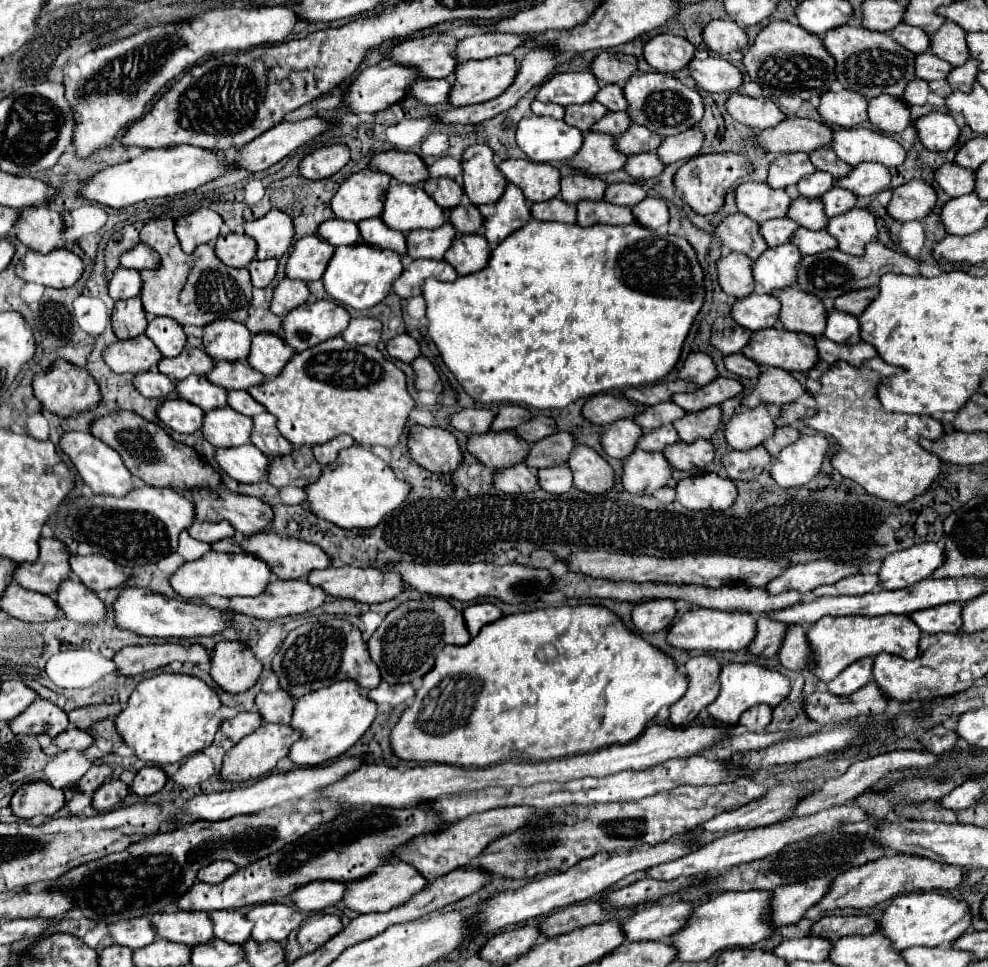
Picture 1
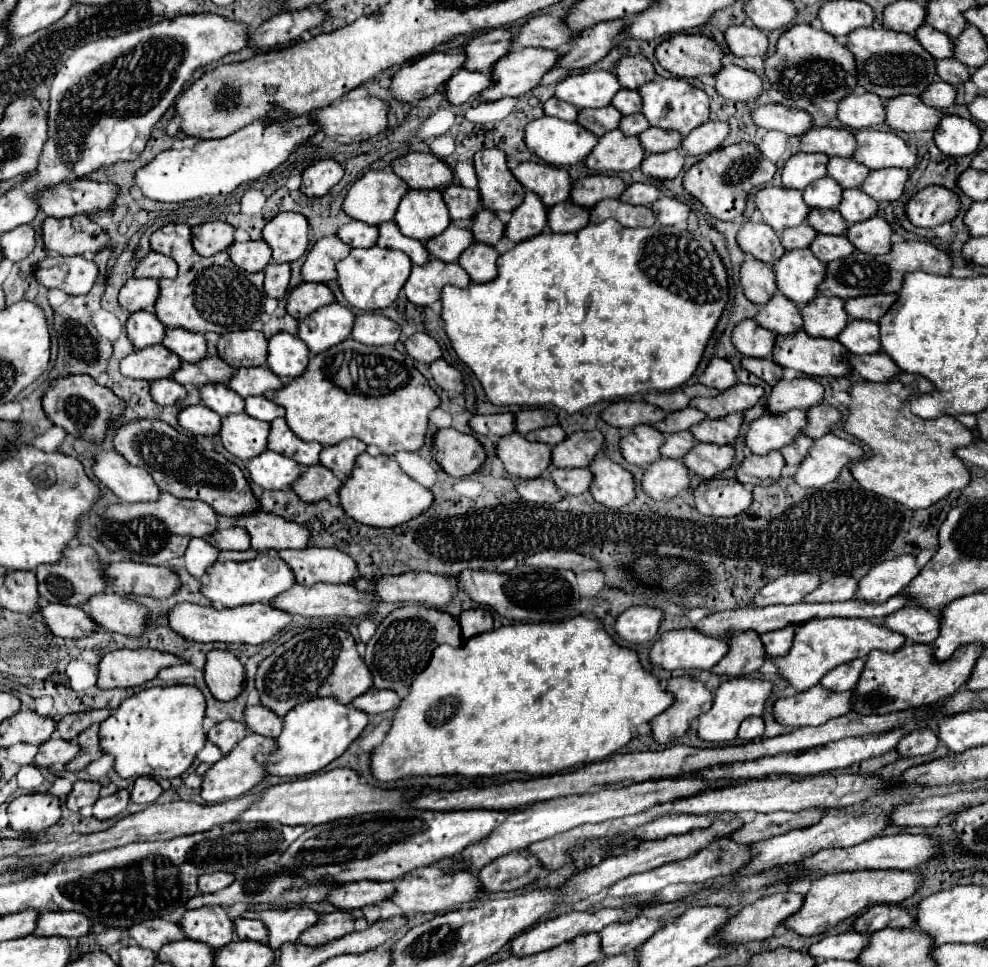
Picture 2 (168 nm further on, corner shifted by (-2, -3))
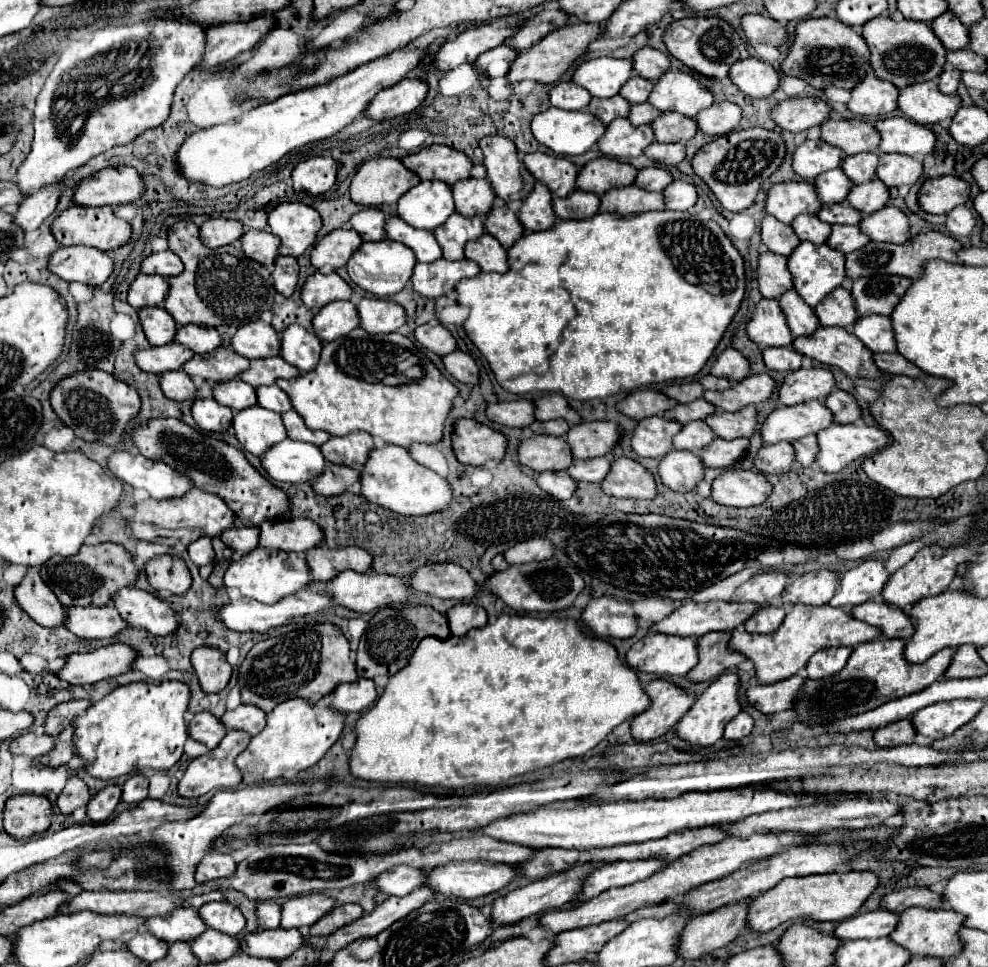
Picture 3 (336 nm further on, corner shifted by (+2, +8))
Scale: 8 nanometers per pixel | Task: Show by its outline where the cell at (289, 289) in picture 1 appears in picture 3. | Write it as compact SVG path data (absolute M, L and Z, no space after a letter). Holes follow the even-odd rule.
M314 272L312 276L306 278L300 298L306 308L318 310L318 308L326 306L328 302L348 300L350 294L352 294L350 286L336 272L330 272L330 274Z

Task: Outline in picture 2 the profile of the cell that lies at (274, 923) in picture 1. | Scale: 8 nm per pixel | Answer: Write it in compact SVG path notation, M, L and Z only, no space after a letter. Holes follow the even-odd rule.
M292 907L292 909L266 909L256 911L256 919L264 921L268 927L270 947L280 947L284 943L298 941L300 933L310 929L318 921L318 913L310 907Z

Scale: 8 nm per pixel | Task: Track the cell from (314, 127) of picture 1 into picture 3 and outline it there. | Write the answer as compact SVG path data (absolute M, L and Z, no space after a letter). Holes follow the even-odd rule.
M400 80L394 88L382 88L366 106L364 116L370 120L388 120L412 112L424 102L428 86L422 80Z

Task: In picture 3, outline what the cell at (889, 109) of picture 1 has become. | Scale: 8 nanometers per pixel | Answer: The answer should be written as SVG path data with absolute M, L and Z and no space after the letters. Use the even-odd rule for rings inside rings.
M932 80L932 82L912 84L900 90L898 110L910 120L930 126L930 124L938 124L930 120L940 120L940 122L950 120L958 110L958 102L960 98L942 94L936 86L936 80Z

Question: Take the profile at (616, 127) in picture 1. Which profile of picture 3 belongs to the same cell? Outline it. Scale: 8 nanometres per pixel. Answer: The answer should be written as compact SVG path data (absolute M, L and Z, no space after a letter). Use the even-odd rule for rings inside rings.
M648 102L632 106L630 108L630 122L632 124L650 124L650 120L654 120L656 116L660 116L660 110L656 110L654 106L650 106Z

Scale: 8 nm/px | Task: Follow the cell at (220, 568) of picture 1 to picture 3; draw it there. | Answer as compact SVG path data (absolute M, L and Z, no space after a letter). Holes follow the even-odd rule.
M254 548L254 552L248 552L226 568L224 574L224 586L226 588L238 588L242 596L254 598L264 604L274 604L284 596L290 596L298 592L300 588L308 586L310 582L310 570L306 566L306 560L302 554L296 552L278 552L278 550L268 550L268 548Z

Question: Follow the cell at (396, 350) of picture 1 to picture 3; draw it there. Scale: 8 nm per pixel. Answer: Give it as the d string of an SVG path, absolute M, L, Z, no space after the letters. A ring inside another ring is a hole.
M422 324L414 330L414 338L428 350L432 350L434 354L438 356L444 356L444 354L450 354L454 352L454 338L452 334L444 328L444 326L430 326L430 324Z

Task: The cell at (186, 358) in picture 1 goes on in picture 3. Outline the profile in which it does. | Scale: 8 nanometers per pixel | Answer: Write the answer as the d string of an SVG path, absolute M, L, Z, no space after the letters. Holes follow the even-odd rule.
M218 346L210 354L194 354L182 370L188 376L200 376L210 382L222 382L222 380L232 380L240 372L248 368L250 360L236 354L232 348Z

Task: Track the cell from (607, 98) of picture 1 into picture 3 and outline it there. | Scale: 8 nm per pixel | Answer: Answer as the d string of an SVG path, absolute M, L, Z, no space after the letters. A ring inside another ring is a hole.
M632 76L624 86L620 96L630 100L630 104L642 104L648 100L648 94L652 92L652 80L640 78L640 76Z

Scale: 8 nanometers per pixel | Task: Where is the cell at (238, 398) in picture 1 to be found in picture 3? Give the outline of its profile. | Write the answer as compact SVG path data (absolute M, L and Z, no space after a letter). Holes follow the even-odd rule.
M272 384L272 386L258 386L256 388L256 396L258 396L258 406L262 406L266 410L274 410L274 412L282 414L282 412L292 408L290 398L276 384Z

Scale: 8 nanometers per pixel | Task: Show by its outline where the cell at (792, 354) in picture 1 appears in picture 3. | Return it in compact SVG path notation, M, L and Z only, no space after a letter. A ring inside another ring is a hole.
M818 328L814 336L796 338L792 348L802 352L820 364L838 366L848 376L876 378L880 370L872 360L872 352L848 330L844 328Z

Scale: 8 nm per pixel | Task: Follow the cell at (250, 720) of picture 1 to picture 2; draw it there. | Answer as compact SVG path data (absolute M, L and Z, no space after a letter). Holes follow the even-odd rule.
M220 721L216 723L210 731L208 731L208 741L214 743L222 753L230 753L230 749L234 749L234 745L248 733L246 725L240 721Z

